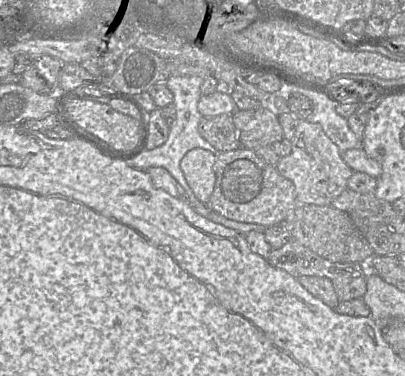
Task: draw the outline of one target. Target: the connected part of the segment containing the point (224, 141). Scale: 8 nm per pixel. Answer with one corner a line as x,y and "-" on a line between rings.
231,114
202,116
198,132
219,152
235,150
241,146

